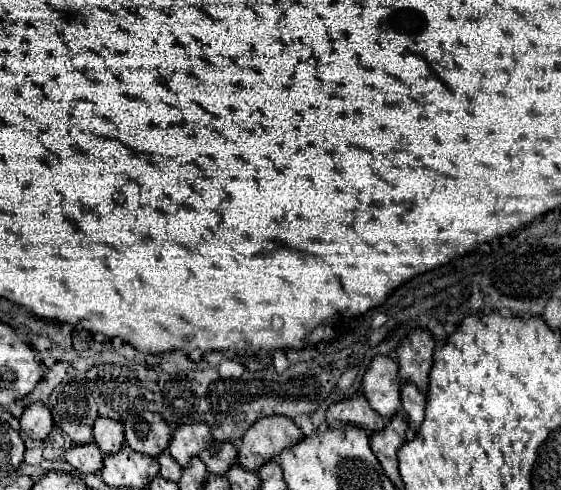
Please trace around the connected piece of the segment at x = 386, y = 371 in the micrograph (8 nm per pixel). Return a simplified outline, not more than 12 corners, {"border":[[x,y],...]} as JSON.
{"border":[[374,358],[364,376],[370,406],[386,420],[400,410],[398,364]]}

